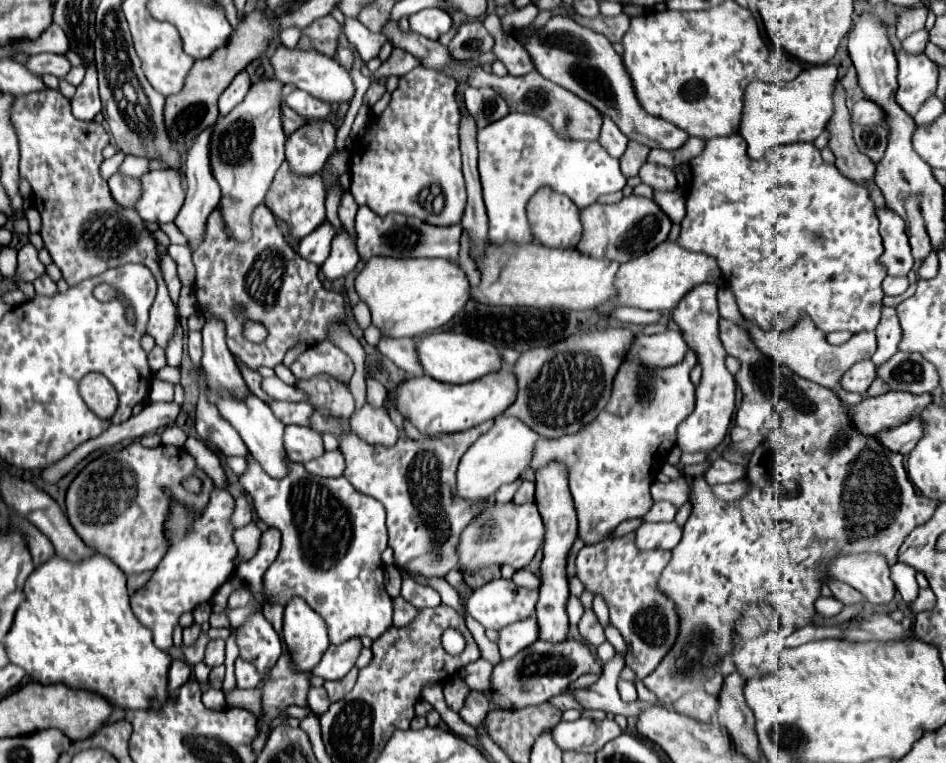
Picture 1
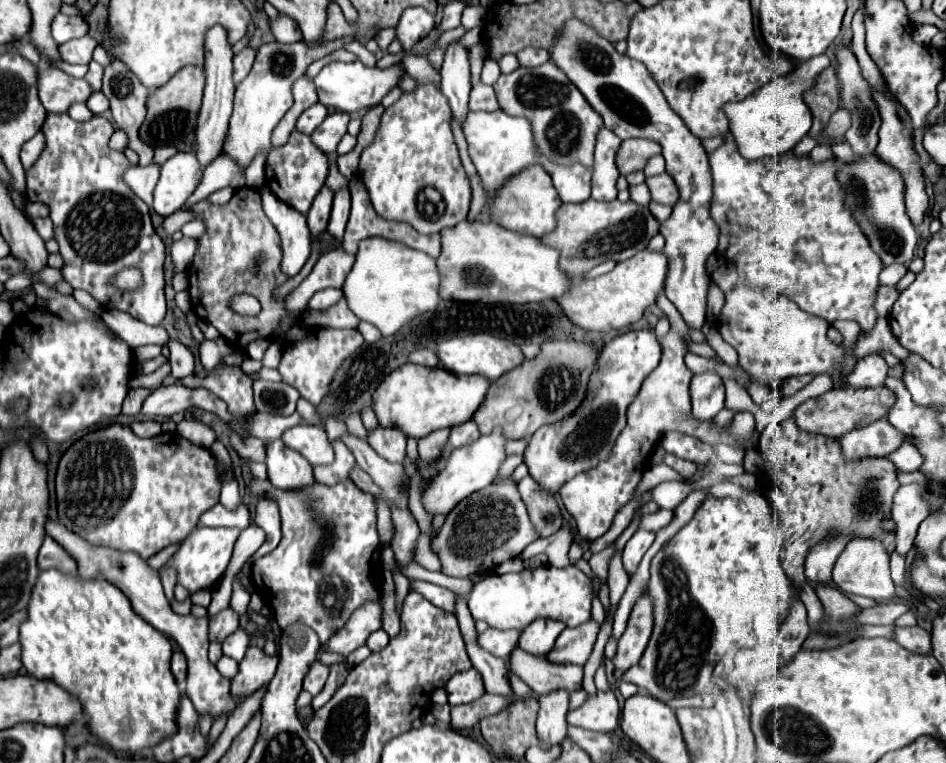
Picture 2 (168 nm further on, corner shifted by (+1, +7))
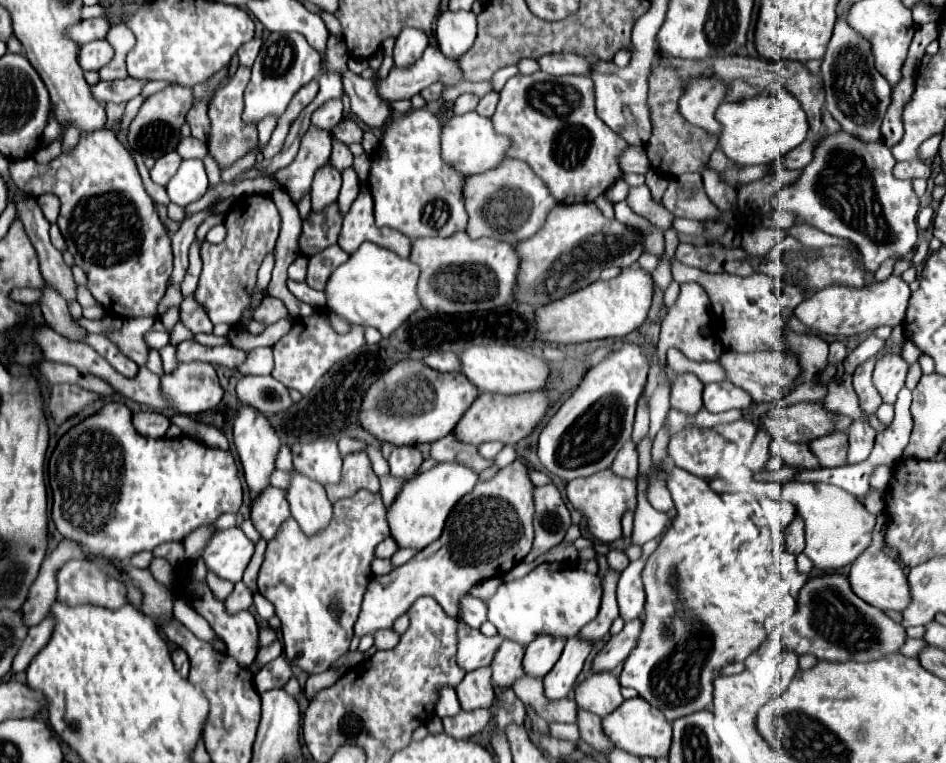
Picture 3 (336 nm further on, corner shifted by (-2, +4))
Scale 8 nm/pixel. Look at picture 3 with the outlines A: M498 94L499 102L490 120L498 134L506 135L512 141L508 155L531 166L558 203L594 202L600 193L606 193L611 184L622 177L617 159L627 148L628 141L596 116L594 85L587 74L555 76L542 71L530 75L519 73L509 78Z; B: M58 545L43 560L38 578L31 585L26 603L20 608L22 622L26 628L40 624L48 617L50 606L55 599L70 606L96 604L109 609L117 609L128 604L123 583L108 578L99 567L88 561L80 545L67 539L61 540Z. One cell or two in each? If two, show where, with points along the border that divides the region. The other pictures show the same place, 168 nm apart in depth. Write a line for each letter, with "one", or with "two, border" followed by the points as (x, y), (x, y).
A: one
B: two, border (86, 560), (78, 558), (67, 560), (56, 571), (56, 598)

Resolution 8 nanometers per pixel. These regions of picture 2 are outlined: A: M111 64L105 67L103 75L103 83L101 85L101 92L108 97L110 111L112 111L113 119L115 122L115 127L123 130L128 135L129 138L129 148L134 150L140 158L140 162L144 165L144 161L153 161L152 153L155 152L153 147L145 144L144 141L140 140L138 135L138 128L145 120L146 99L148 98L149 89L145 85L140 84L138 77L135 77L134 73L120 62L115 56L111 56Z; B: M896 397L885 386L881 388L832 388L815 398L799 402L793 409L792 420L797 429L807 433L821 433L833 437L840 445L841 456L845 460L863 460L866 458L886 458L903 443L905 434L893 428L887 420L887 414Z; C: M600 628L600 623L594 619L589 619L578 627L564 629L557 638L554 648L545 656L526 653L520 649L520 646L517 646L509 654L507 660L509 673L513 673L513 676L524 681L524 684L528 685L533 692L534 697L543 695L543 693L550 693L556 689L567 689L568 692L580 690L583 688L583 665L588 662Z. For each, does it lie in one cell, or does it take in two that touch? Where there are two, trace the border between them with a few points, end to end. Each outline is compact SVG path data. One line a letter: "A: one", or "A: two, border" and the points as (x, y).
A: one
B: two, border (886, 418), (882, 417), (868, 424), (847, 430), (836, 439)
C: two, border (544, 657), (553, 662), (573, 663), (582, 666)

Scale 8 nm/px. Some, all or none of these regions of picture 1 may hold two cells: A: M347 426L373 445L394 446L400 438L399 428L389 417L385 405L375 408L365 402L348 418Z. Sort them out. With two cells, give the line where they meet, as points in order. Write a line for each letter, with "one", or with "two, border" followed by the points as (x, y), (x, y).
A: one

